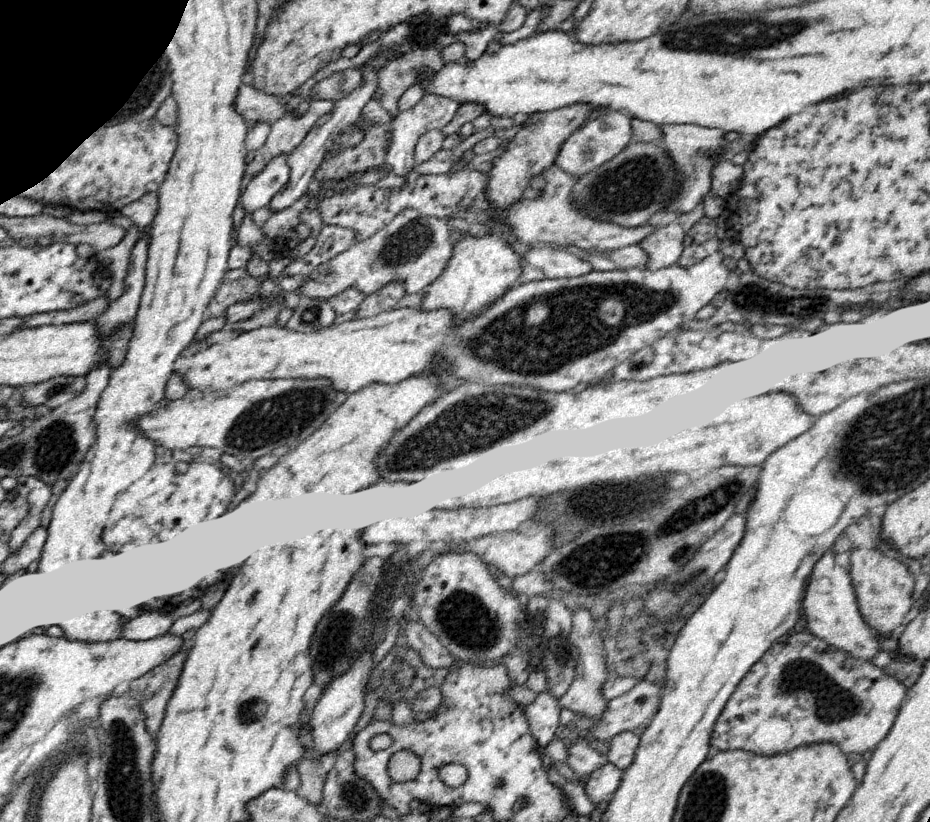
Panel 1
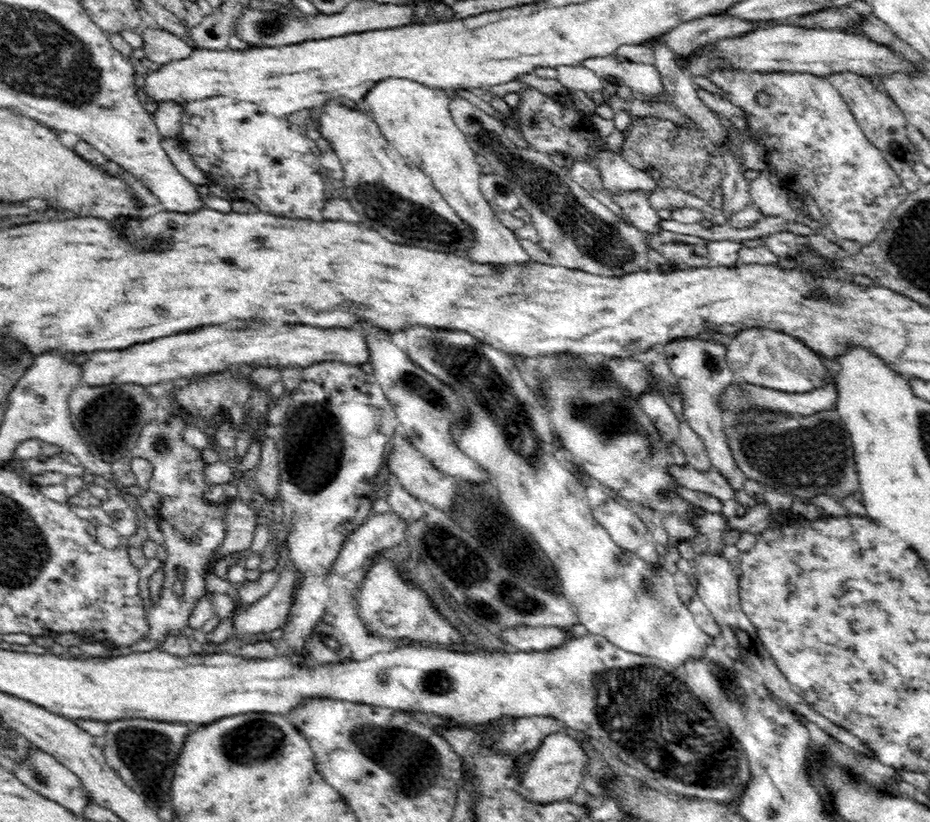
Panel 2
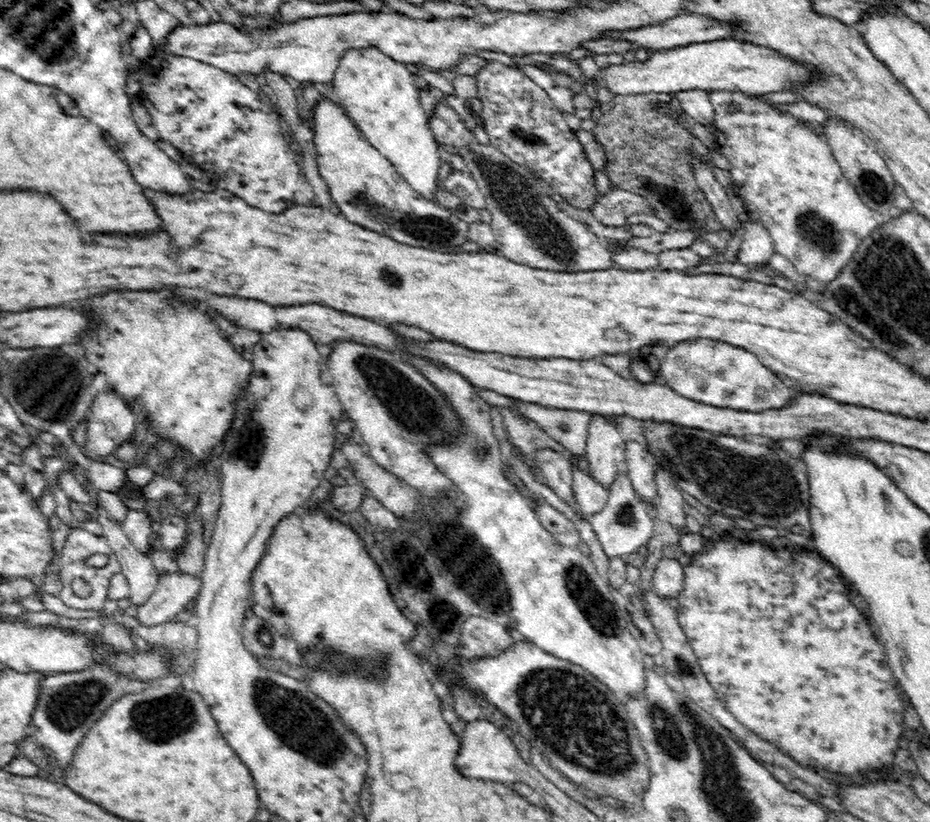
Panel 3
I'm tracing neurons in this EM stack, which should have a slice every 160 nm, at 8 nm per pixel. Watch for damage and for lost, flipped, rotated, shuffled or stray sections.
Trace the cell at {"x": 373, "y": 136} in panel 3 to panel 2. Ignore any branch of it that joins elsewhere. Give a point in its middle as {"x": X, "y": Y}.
{"x": 417, "y": 120}

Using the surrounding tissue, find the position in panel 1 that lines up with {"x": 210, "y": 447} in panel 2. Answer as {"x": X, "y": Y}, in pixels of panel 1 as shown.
{"x": 406, "y": 737}

